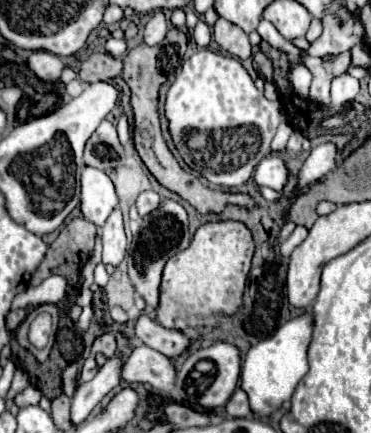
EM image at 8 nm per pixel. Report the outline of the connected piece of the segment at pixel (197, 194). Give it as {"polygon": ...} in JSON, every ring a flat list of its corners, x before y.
{"polygon":[[139,44,133,50,129,50,129,54,123,60,123,78,131,86,131,104,133,104,133,112,135,112,135,136,133,136,135,148,137,148,141,160,145,162,145,166,157,178,159,184,163,184,165,188,169,188,171,192,175,192,183,200,187,200,191,206,195,206,195,210,199,214,221,214,229,204,241,206,241,208,247,208,247,210,257,206,255,200,245,192,219,192,219,190,207,188,205,184,199,182,199,178,195,178,193,174,187,174,179,166,179,162,175,160,173,152,169,150,167,142,163,140,161,122,159,122,157,98,159,98,159,88,167,80,165,74,159,70,159,46]]}

